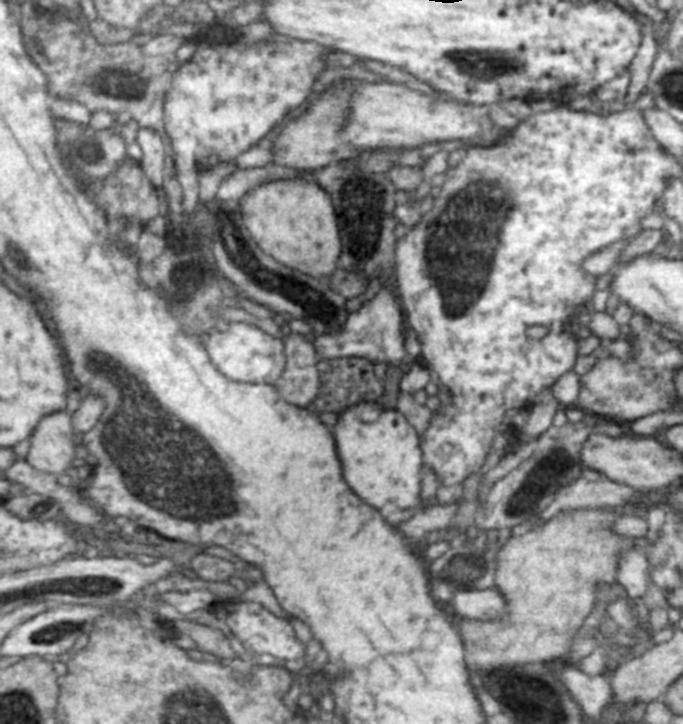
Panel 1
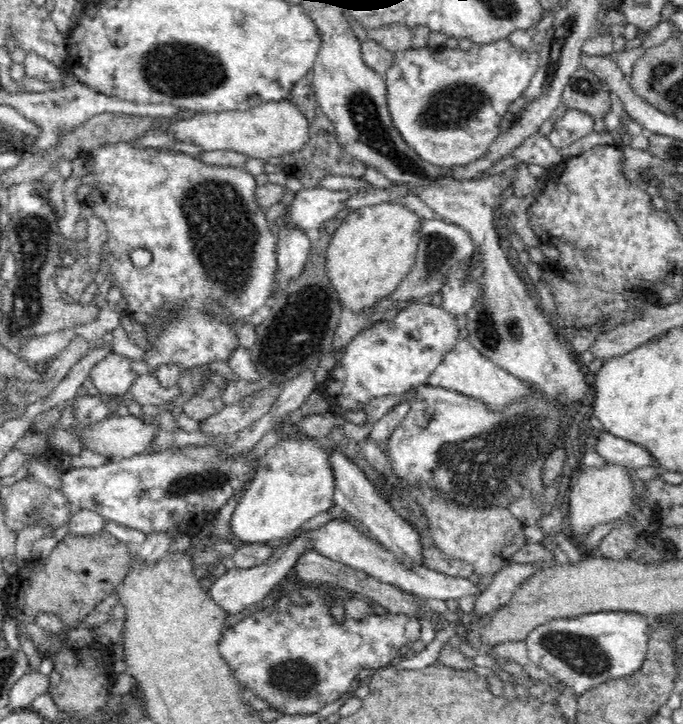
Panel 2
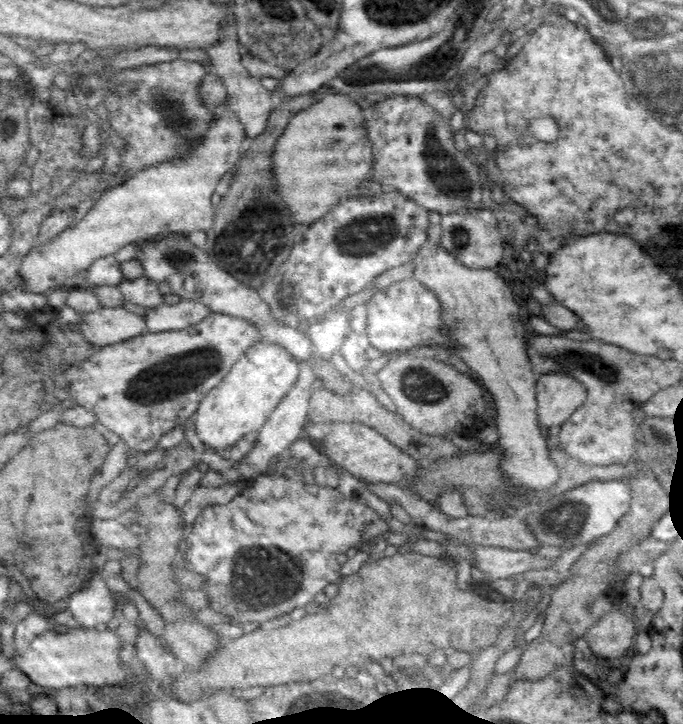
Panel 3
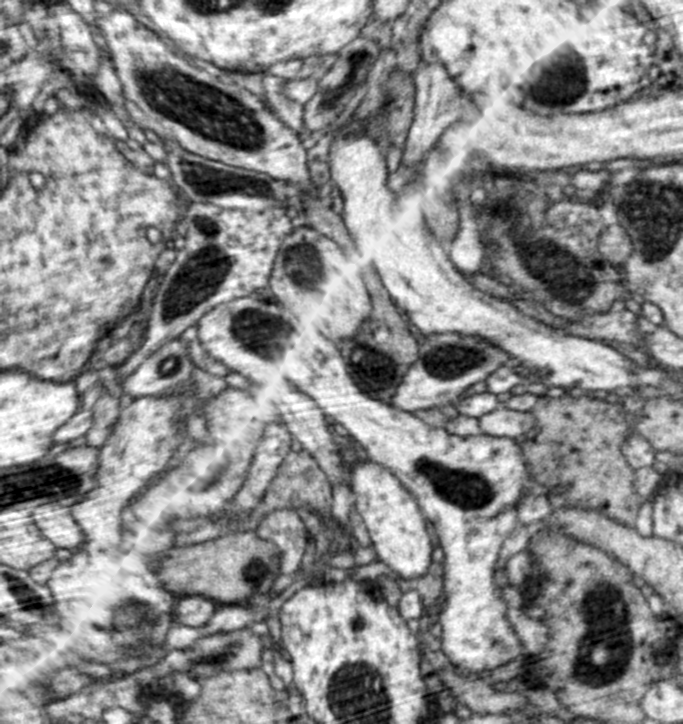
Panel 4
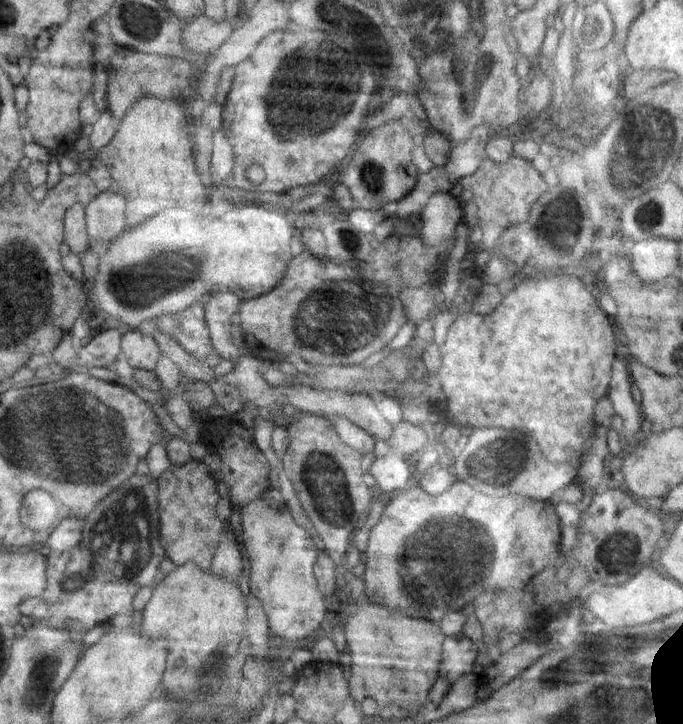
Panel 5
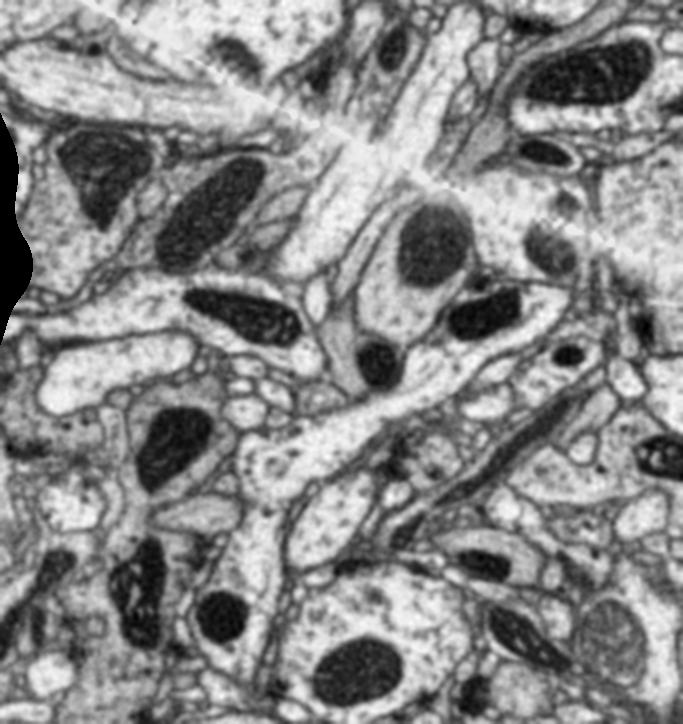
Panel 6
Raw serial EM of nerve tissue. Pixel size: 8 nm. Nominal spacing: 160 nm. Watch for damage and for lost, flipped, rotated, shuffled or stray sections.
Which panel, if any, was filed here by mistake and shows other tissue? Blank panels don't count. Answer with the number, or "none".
5

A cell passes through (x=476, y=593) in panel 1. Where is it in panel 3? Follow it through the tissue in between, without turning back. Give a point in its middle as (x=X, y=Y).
(x=282, y=426)

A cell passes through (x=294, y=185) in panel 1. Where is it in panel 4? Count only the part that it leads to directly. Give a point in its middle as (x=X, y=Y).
(x=312, y=279)

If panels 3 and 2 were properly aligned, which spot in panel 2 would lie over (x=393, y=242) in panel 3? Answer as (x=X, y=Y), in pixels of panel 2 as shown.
(x=426, y=358)

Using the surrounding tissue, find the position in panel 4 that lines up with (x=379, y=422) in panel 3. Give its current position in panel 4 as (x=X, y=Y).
(x=262, y=510)

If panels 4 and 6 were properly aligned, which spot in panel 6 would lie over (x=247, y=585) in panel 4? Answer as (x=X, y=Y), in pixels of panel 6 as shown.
(x=509, y=578)

